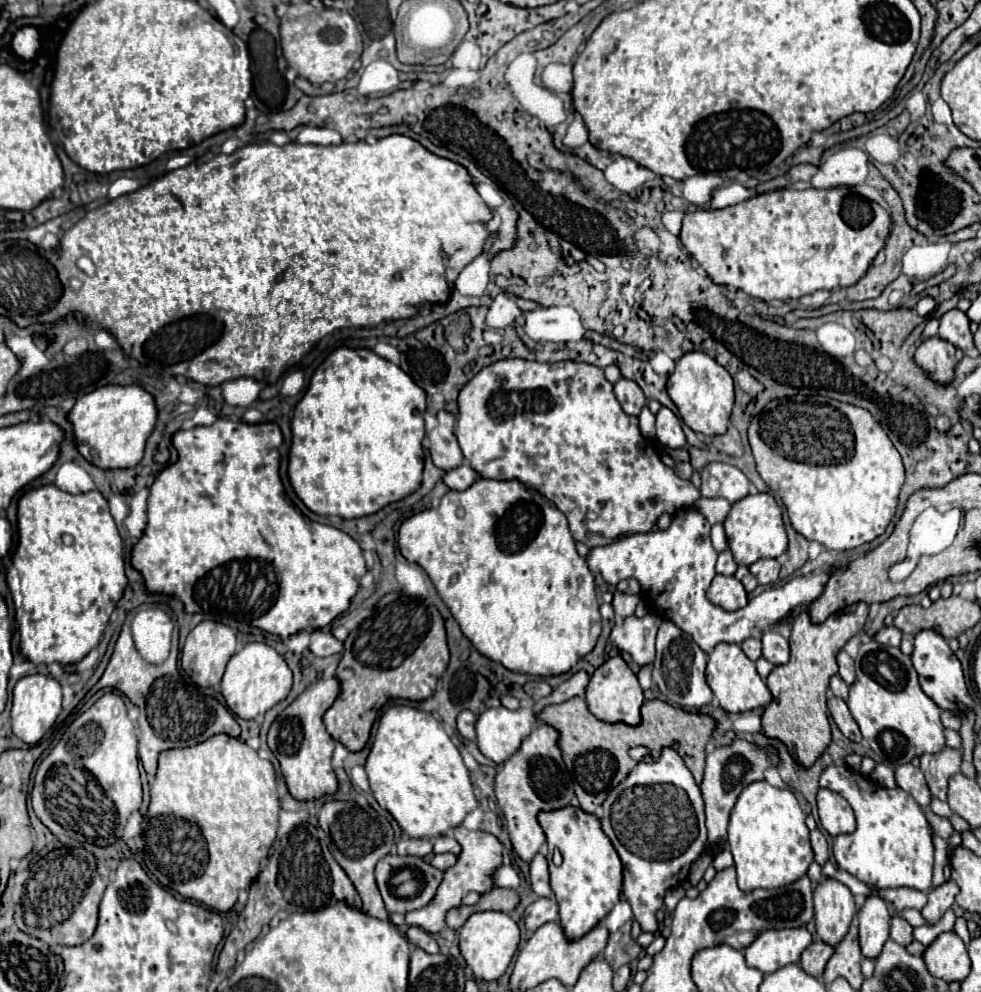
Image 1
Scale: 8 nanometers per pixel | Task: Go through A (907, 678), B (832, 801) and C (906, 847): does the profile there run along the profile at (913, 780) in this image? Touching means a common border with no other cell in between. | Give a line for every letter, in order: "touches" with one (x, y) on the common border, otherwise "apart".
A: touches (902, 764)
B: apart
C: touches (911, 796)

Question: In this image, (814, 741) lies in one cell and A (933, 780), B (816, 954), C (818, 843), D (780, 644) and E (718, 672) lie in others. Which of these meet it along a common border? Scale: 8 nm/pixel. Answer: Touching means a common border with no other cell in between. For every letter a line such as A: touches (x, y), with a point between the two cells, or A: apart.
A: apart
B: apart
C: apart
D: touches (788, 656)
E: touches (769, 692)

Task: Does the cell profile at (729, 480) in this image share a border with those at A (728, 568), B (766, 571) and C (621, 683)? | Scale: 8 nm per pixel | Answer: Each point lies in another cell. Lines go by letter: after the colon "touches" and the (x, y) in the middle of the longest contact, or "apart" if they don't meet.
A: apart
B: apart
C: apart

